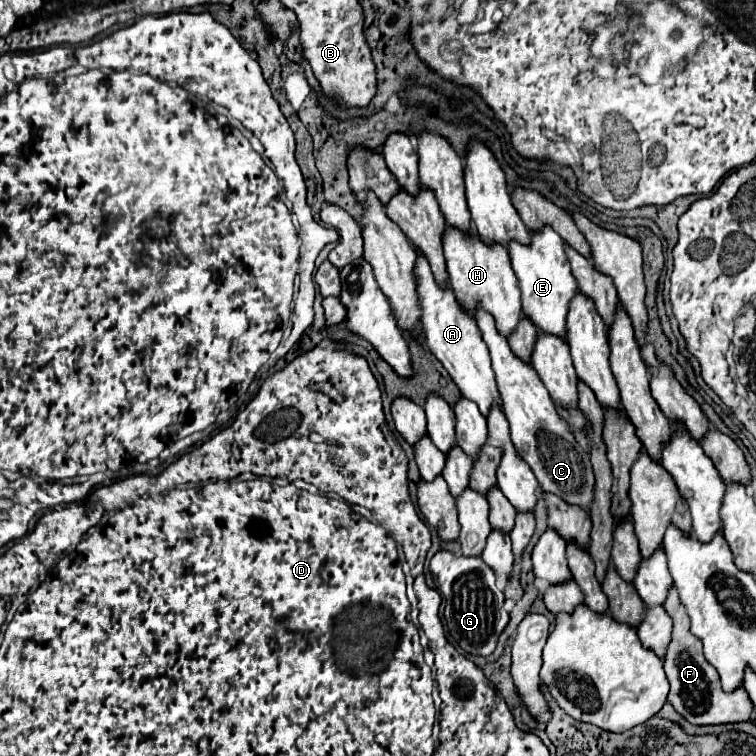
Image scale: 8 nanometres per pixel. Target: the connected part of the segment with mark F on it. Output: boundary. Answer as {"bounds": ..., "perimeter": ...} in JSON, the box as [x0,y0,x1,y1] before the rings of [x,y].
{"bounds":[663,586,753,724],"perimeter":[[[671,586],[667,592],[667,602],[665,602],[667,614],[673,618],[673,632],[671,632],[671,642],[667,646],[667,652],[663,656],[663,666],[665,674],[669,680],[669,694],[667,702],[691,724],[725,724],[725,722],[741,722],[749,720],[753,706],[751,700],[745,692],[743,686],[735,688],[733,692],[725,692],[721,688],[721,682],[717,678],[717,670],[707,662],[701,650],[701,638],[693,636],[689,630],[689,618],[685,612],[685,606],[681,604],[677,596],[677,588]]]}

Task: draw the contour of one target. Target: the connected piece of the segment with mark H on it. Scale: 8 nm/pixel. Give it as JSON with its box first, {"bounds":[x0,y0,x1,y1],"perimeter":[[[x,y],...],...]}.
{"bounds":[443,226,521,336],"perimeter":[[[445,226],[443,250],[447,258],[447,274],[457,298],[461,298],[461,304],[469,312],[473,312],[475,306],[481,304],[489,314],[495,316],[497,330],[503,336],[511,334],[517,326],[517,318],[521,316],[521,292],[509,262],[507,248],[497,246],[497,242],[487,244],[479,234],[465,232],[455,226]]]}

